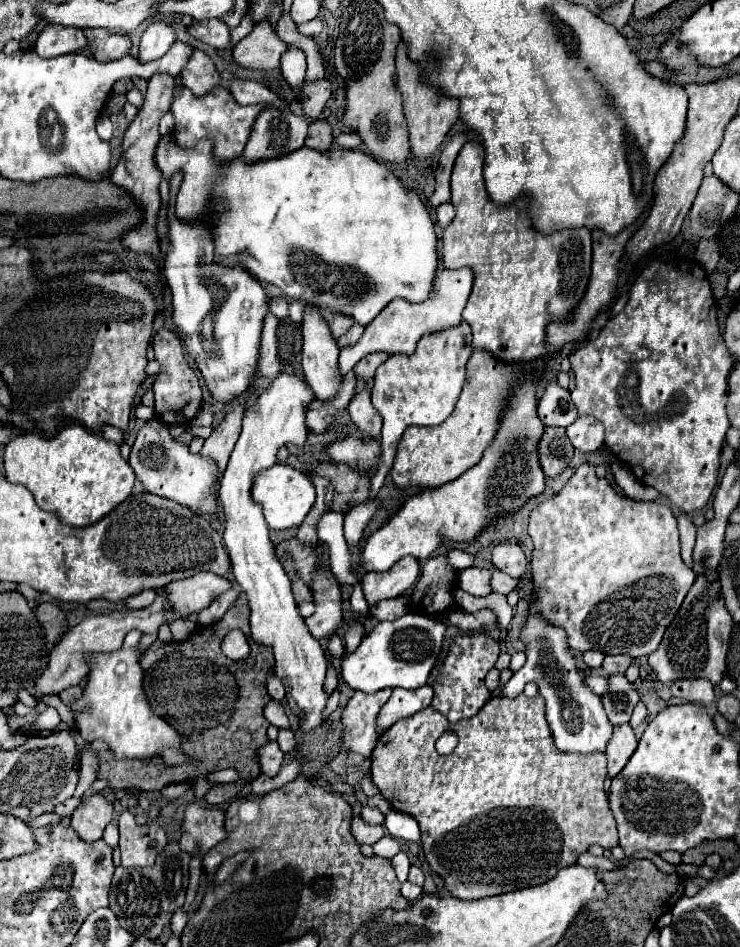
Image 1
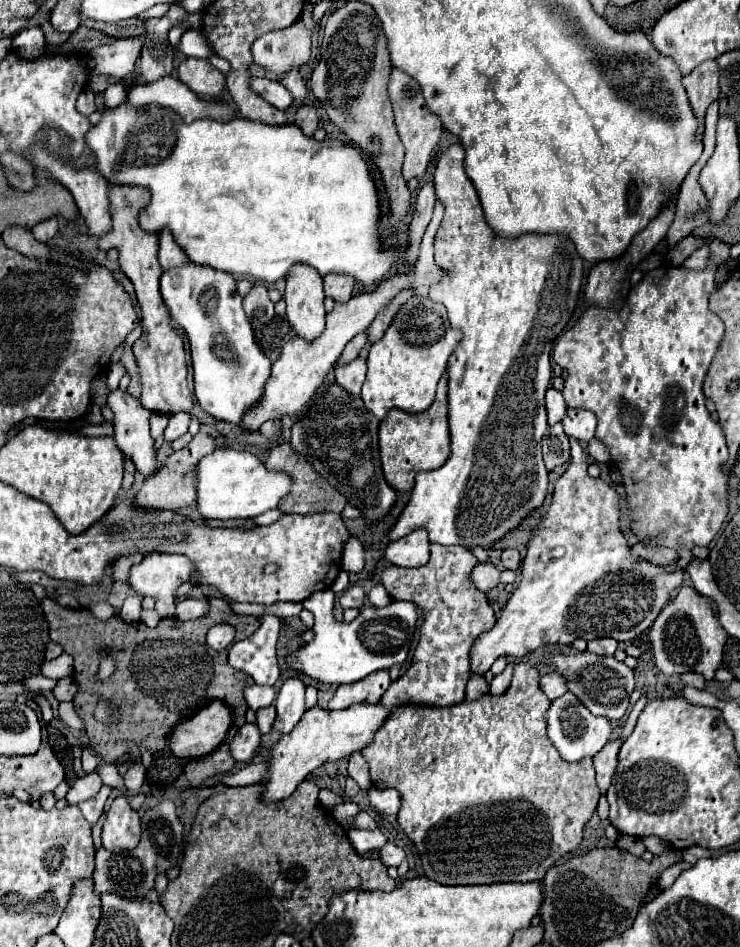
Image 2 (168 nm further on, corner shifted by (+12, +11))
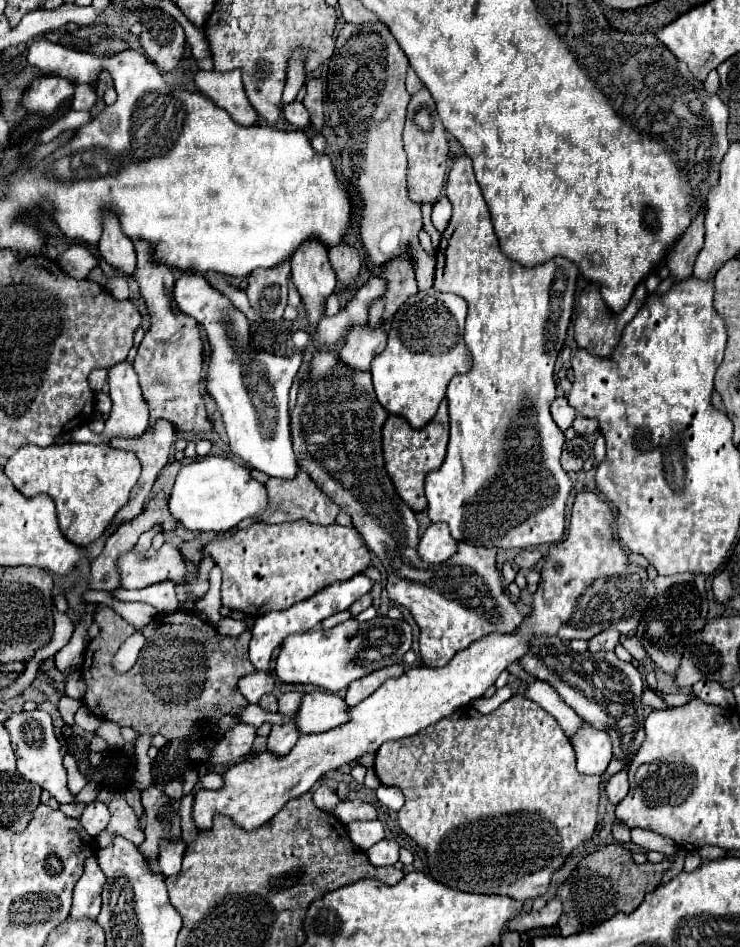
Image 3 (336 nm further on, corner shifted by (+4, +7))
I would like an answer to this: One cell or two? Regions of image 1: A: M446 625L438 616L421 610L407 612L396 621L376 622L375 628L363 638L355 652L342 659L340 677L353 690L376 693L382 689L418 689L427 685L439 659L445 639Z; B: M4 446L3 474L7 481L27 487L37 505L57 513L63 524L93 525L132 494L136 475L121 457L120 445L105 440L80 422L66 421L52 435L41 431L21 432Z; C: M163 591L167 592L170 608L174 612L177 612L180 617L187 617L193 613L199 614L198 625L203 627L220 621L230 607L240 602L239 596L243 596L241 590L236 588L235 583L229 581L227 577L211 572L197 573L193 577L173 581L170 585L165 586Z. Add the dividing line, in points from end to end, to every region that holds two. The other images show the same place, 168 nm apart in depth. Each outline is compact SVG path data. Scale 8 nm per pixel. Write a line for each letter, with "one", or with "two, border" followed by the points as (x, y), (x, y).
A: one
B: one
C: two, border (235, 587), (233, 586), (220, 594), (206, 608), (197, 613)

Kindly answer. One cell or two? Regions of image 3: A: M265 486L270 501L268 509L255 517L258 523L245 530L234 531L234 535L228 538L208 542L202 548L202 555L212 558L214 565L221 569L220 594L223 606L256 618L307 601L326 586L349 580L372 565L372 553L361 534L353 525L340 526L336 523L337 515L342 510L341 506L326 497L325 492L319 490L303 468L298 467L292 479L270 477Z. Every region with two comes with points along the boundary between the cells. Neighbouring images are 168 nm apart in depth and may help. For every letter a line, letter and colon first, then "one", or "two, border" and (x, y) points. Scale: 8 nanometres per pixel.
A: two, border (258, 521), (278, 523), (295, 519), (306, 519), (320, 525), (335, 523)

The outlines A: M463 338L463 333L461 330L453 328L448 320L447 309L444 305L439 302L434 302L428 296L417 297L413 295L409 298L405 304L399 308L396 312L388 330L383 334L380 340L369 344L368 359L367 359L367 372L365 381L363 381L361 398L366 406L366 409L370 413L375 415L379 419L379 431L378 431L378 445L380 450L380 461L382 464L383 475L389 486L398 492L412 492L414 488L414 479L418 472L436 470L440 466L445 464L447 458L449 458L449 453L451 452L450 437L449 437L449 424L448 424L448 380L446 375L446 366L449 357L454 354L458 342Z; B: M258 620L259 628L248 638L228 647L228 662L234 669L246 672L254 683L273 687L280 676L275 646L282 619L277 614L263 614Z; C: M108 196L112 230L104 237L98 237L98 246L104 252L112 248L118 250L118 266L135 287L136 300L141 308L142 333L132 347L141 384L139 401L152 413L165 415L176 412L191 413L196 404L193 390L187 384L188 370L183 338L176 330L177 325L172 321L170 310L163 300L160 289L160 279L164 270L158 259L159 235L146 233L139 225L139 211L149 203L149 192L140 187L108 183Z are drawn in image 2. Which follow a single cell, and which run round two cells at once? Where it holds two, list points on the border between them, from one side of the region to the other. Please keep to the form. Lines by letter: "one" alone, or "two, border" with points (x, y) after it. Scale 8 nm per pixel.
A: two, border (445, 373), (439, 378), (434, 399), (426, 409), (409, 412), (392, 408), (380, 421)
B: one
C: one

